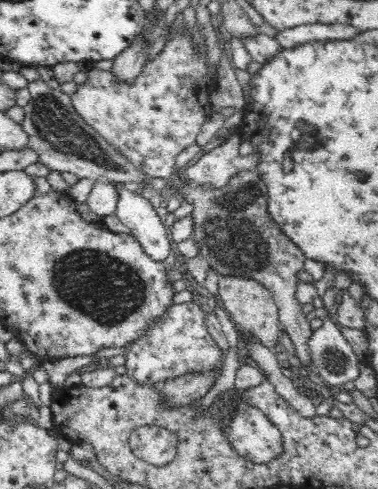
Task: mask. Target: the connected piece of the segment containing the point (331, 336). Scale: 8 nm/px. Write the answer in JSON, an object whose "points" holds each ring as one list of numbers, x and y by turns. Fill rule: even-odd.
{"points":[[323,319,322,326,310,333,306,346,313,369,331,386,358,377,361,361,332,319]]}

